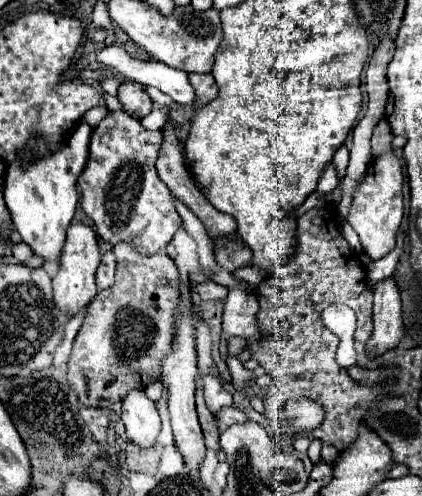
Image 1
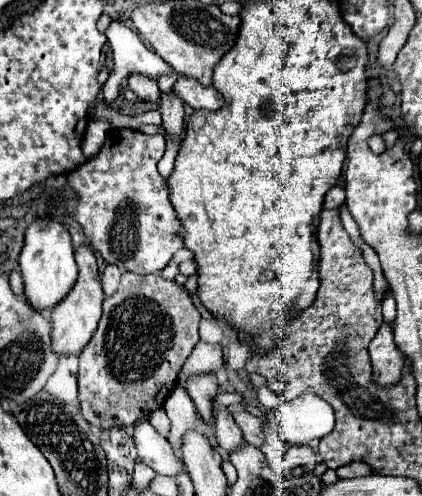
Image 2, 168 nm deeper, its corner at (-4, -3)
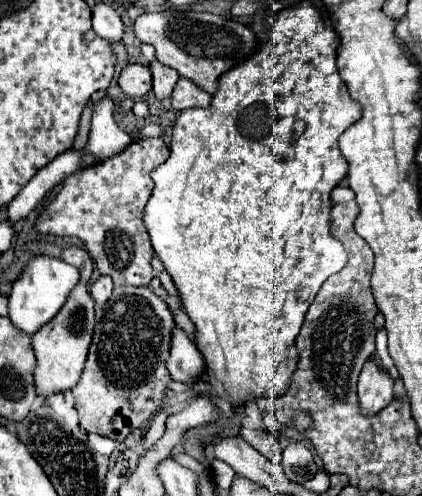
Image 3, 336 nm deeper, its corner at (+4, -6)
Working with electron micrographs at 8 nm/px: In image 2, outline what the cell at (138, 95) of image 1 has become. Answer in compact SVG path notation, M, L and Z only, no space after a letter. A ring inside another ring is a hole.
M130 75L128 77L128 89L138 95L138 99L156 103L160 99L160 89L154 79L148 79L144 75Z

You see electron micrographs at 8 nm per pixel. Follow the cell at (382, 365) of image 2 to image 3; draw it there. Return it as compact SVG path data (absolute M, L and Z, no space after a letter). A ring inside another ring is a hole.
M370 358L360 374L358 380L358 402L360 402L360 414L378 414L394 400L394 382L390 374L382 372L376 362Z

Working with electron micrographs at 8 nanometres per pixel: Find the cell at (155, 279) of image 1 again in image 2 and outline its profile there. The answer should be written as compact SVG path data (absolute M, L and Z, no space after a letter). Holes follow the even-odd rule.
M126 271L118 291L112 297L104 299L104 313L98 329L80 353L78 401L84 419L94 427L110 429L114 425L132 425L160 407L174 389L182 363L200 339L198 321L200 313L190 301L184 285L178 285L172 279L164 279L160 273L138 275Z

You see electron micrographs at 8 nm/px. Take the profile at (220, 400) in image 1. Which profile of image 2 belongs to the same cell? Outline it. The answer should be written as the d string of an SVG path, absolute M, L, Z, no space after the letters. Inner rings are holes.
M218 407L214 419L216 419L216 439L218 439L218 445L222 449L226 449L230 453L230 451L234 451L236 447L240 447L244 443L242 431L234 423L232 413L228 411L228 407Z

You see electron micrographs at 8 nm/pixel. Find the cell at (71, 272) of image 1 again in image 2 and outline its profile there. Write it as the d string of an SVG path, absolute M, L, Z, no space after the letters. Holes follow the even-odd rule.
M80 245L74 251L76 263L78 263L78 279L72 287L72 291L50 309L50 321L52 321L52 349L56 349L56 355L68 355L68 353L80 353L82 347L88 343L88 339L94 335L96 325L102 315L102 285L100 285L100 273L96 255L90 247Z

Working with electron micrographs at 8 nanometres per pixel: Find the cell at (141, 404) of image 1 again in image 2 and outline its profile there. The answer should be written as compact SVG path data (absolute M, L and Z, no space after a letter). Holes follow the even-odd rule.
M146 419L134 423L134 445L138 449L138 459L156 473L176 477L186 471L184 463L174 457L166 437L162 437Z

